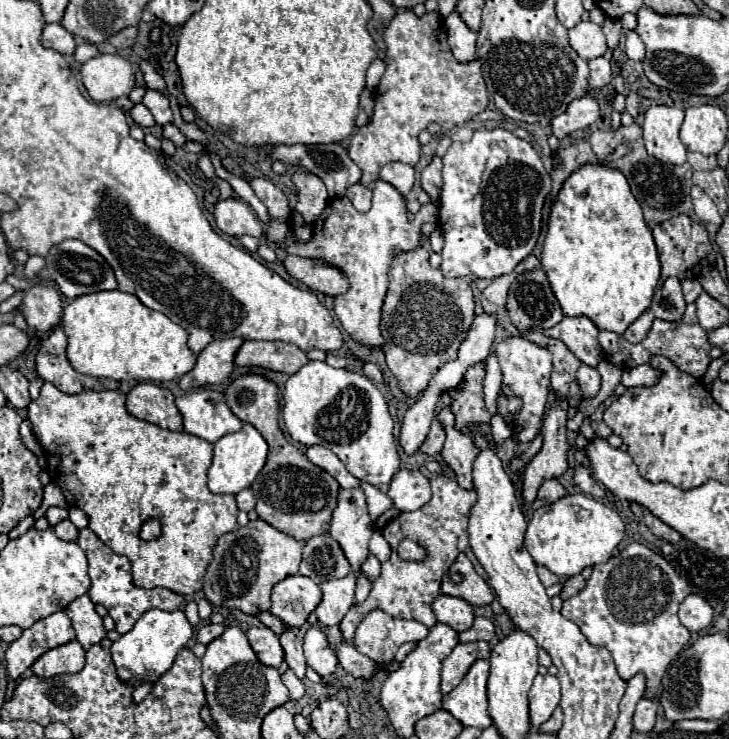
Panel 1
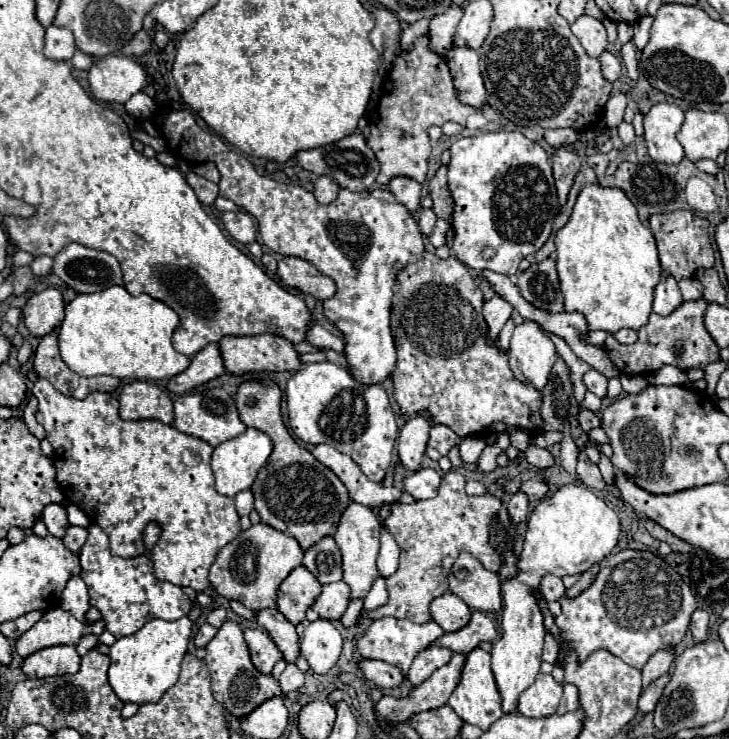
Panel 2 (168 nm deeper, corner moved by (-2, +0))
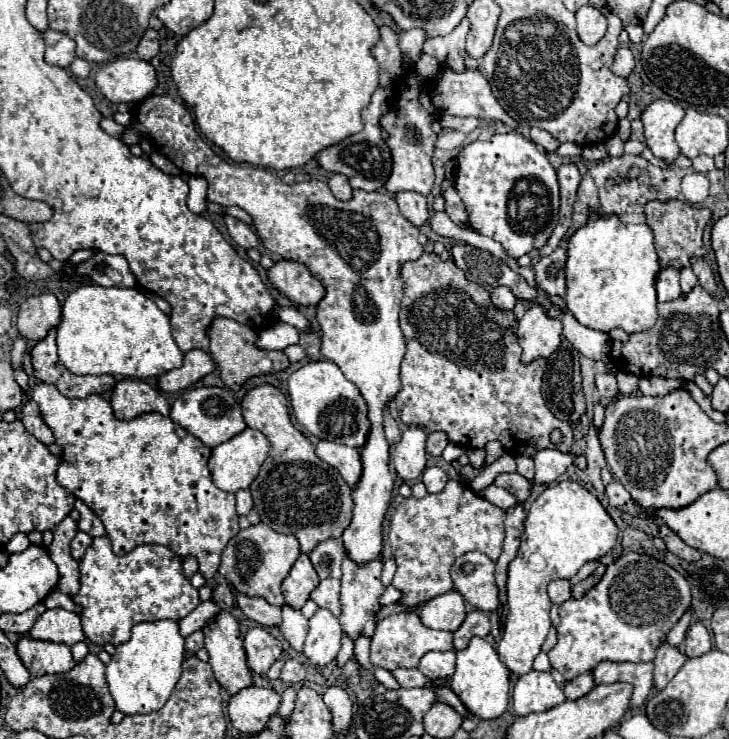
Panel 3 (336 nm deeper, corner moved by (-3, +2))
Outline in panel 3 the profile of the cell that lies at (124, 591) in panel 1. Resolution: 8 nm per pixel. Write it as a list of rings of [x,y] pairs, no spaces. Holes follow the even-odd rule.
[[[96,537],[92,545],[86,549],[80,561],[80,591],[74,595],[74,601],[84,607],[82,611],[82,629],[86,637],[96,643],[112,643],[120,645],[130,639],[130,629],[142,621],[160,621],[160,619],[182,619],[192,613],[200,599],[198,591],[190,585],[190,581],[182,575],[182,561],[164,545],[140,545],[132,553],[122,557],[112,553],[112,545],[108,537]]]

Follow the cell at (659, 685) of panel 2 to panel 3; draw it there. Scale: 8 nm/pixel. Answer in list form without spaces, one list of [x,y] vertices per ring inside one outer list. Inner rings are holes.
[[[662,643],[654,659],[654,689],[662,691],[670,683],[670,679],[678,673],[678,669],[684,665],[684,661],[686,661],[686,655]]]

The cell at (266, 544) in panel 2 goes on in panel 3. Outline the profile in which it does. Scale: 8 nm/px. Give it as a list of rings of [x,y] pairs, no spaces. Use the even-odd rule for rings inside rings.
[[[256,523],[256,525],[250,525],[248,529],[242,529],[236,537],[232,537],[232,541],[228,543],[228,547],[222,553],[218,573],[238,593],[248,595],[248,597],[262,597],[270,605],[282,607],[284,597],[282,597],[280,585],[298,557],[300,557],[300,545],[298,545],[296,537],[280,535],[274,529],[270,529],[268,525]]]

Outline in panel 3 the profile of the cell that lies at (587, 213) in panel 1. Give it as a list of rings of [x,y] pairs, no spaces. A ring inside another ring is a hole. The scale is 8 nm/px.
[[[592,211],[588,221],[570,235],[566,255],[564,301],[578,323],[604,333],[614,327],[622,327],[626,333],[638,333],[656,323],[654,285],[660,263],[648,225],[622,223],[616,215],[604,217],[600,211]]]

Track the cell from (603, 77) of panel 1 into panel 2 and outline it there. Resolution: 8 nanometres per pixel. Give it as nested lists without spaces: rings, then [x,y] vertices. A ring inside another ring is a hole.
[[[605,51],[605,53],[601,53],[601,67],[603,67],[603,77],[607,79],[607,81],[617,81],[619,77],[621,77],[621,71],[623,71],[623,65],[621,65],[621,61],[619,61],[619,57],[615,57],[613,53],[609,53],[609,51]]]

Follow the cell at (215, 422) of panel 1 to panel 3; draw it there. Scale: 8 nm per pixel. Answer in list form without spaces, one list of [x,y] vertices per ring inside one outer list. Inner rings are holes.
[[[200,387],[200,389],[182,391],[180,397],[172,403],[170,419],[180,427],[184,427],[186,431],[190,431],[210,449],[214,449],[216,445],[228,441],[230,437],[246,429],[240,403],[234,399],[234,393],[228,387]]]

